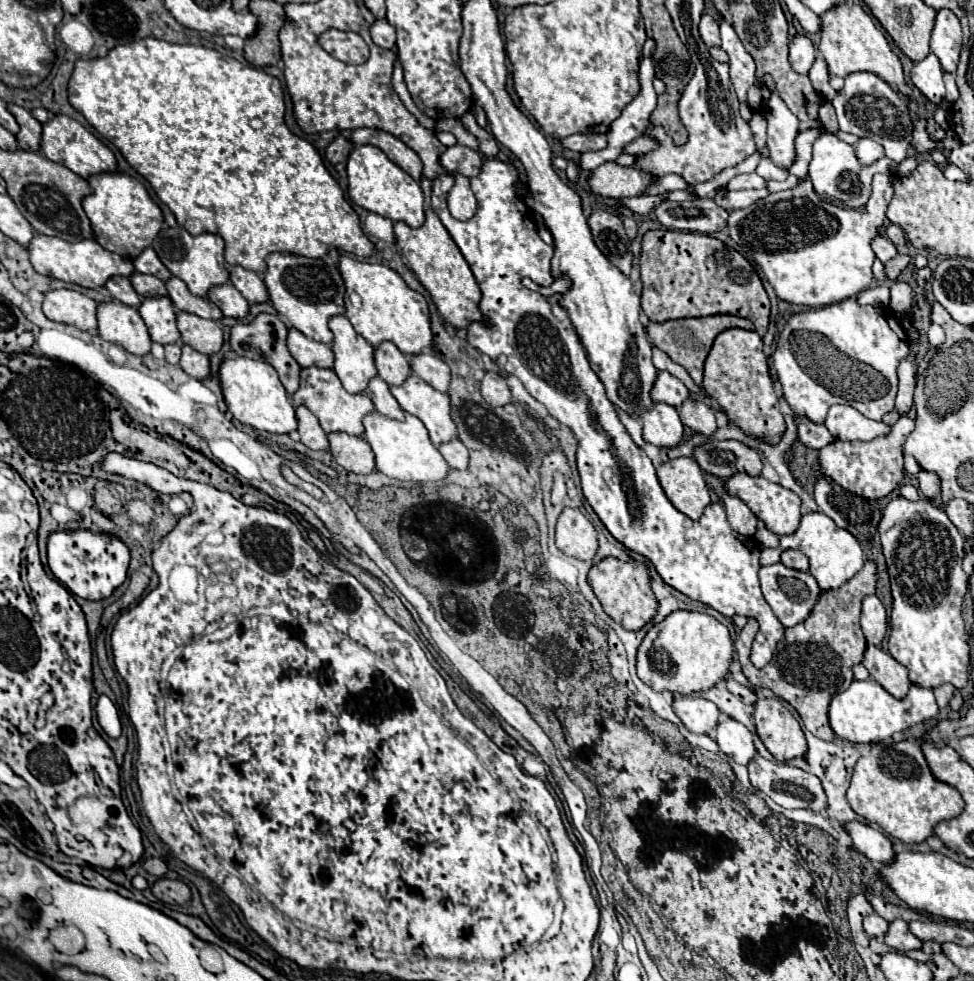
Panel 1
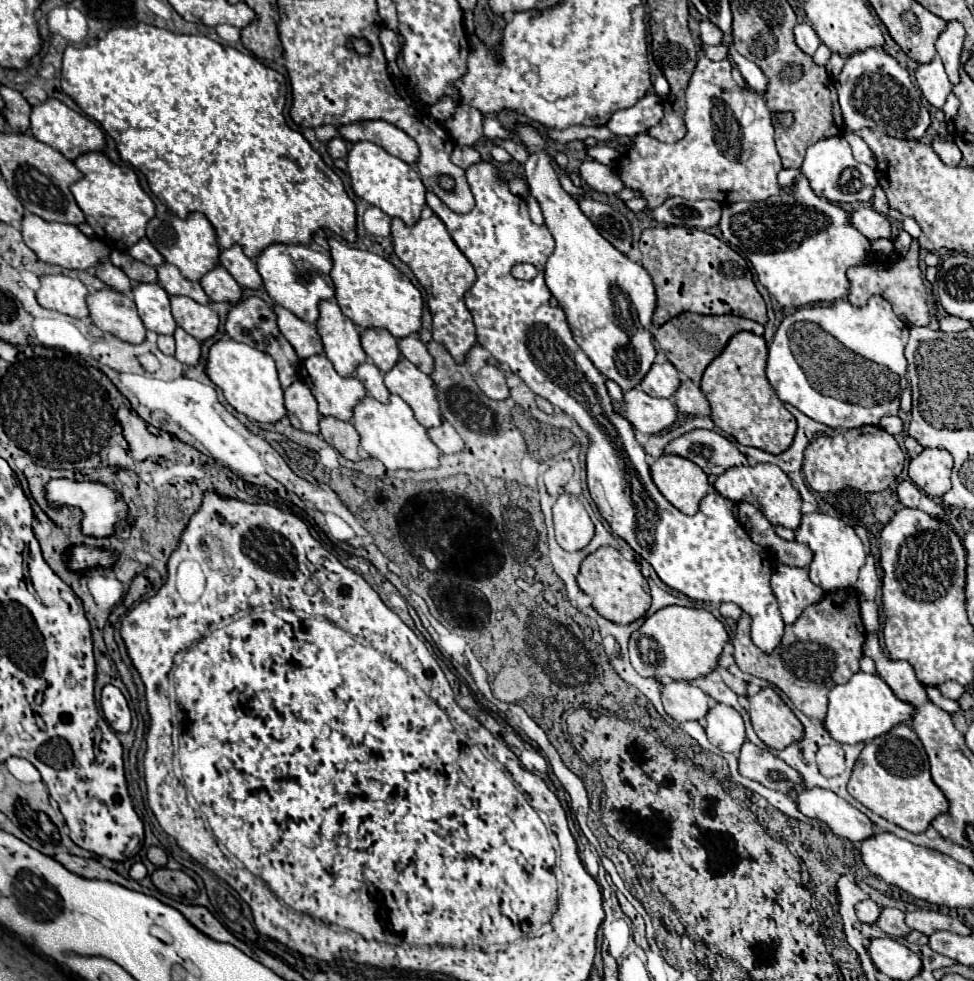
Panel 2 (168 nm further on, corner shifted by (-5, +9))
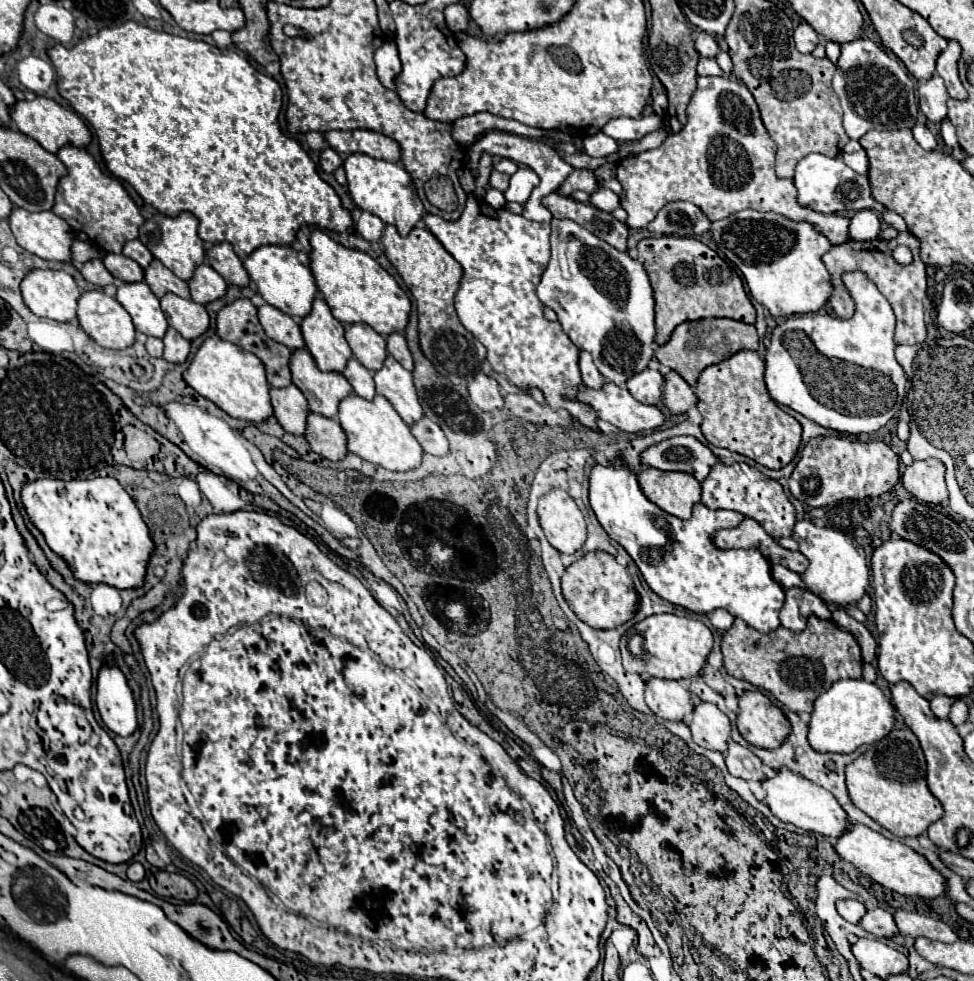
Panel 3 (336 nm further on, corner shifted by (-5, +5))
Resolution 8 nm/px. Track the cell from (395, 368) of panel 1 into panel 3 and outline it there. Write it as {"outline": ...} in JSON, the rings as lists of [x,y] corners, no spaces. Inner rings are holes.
{"outline":[[[351,324],[345,328],[345,338],[353,350],[353,356],[371,372],[377,372],[379,368],[383,368],[383,360],[387,358],[387,342],[381,334],[377,334],[371,326],[367,324]]]}

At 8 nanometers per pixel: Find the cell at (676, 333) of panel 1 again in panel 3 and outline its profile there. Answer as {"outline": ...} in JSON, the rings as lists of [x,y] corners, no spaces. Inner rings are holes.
{"outline":[[[703,318],[703,320],[693,320],[693,322],[683,322],[675,328],[675,332],[671,334],[671,340],[663,346],[657,348],[655,358],[675,370],[689,386],[697,384],[699,374],[717,362],[723,362],[725,358],[729,358],[731,354],[749,348],[749,350],[757,350],[759,346],[759,336],[755,326],[751,324],[743,324],[739,320],[729,320],[729,318]],[[705,328],[709,328],[709,332],[705,332]]]}

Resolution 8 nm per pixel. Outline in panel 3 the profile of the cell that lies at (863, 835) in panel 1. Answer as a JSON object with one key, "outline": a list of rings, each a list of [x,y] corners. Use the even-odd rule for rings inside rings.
{"outline":[[[781,768],[779,772],[775,772],[775,776],[771,776],[763,782],[763,788],[767,790],[765,804],[771,808],[771,812],[779,820],[791,822],[805,832],[819,832],[833,840],[843,836],[843,832],[847,830],[847,824],[849,824],[847,812],[843,812],[843,808],[835,800],[835,796],[831,796],[831,792],[821,788],[819,784],[813,784],[811,780],[807,780],[803,776],[793,774],[787,768]]]}

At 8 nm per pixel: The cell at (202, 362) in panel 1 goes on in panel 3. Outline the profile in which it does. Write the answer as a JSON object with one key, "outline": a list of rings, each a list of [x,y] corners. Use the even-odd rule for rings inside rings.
{"outline":[[[169,328],[165,338],[163,338],[163,344],[165,344],[165,352],[163,352],[163,358],[171,364],[183,364],[191,352],[191,342],[185,340],[175,328]]]}

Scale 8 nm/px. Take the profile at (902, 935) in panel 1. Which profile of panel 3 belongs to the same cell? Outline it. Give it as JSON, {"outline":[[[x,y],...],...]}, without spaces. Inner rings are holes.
{"outline":[[[873,908],[869,910],[863,920],[861,920],[861,926],[871,932],[873,936],[877,938],[893,938],[899,934],[899,928],[895,924],[895,918],[891,912],[883,910],[883,908]]]}

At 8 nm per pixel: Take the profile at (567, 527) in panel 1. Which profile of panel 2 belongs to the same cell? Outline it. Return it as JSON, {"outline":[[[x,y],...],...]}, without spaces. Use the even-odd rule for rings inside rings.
{"outline":[[[563,492],[553,504],[553,526],[559,546],[567,552],[583,550],[591,542],[595,530],[583,504],[577,496],[567,492]]]}

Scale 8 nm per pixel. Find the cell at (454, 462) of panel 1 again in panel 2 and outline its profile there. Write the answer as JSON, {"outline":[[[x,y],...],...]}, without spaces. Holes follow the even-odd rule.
{"outline":[[[441,422],[441,426],[429,428],[427,430],[429,438],[433,440],[433,444],[443,452],[443,454],[457,454],[463,450],[463,440],[461,436],[455,432],[455,428],[447,422]]]}

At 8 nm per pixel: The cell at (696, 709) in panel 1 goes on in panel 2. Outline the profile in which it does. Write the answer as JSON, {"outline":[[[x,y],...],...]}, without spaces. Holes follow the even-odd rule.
{"outline":[[[665,682],[661,688],[661,702],[665,712],[677,720],[703,720],[709,708],[709,696],[693,684],[687,682]]]}

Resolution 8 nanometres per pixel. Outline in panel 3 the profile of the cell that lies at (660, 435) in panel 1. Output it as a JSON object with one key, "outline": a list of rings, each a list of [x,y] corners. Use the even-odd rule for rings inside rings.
{"outline":[[[611,382],[601,390],[583,386],[577,398],[593,406],[601,420],[615,424],[621,432],[639,434],[645,430],[655,430],[665,422],[665,414],[657,406],[637,402],[627,388],[615,386]]]}

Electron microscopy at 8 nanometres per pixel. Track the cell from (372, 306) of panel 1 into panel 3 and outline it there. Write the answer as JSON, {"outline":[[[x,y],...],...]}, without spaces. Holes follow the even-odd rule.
{"outline":[[[313,230],[311,246],[311,270],[317,288],[325,296],[325,302],[339,322],[365,322],[385,338],[391,332],[403,332],[411,314],[411,300],[401,290],[397,280],[379,266],[377,260],[361,250],[351,250],[337,244],[321,230]]]}

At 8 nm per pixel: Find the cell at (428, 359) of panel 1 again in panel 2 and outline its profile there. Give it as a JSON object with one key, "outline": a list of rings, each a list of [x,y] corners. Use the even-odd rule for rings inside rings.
{"outline":[[[411,334],[411,336],[401,338],[401,340],[399,340],[399,352],[401,352],[411,364],[415,364],[421,372],[431,374],[431,368],[433,368],[431,354],[427,352],[425,344],[419,340],[417,334]]]}

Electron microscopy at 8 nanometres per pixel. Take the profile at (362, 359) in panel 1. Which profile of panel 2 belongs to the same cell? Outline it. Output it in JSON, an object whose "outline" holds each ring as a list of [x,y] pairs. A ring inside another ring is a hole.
{"outline":[[[335,300],[319,302],[317,334],[323,342],[323,354],[331,360],[339,376],[351,376],[355,368],[367,360],[359,342],[359,328],[343,316]]]}

